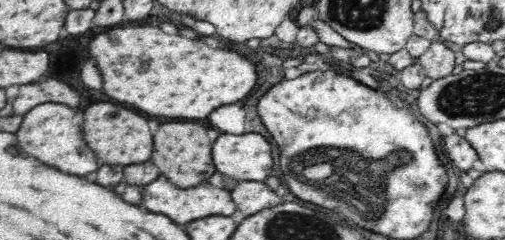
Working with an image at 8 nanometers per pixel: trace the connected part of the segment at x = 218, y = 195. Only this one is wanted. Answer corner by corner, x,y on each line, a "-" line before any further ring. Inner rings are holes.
164,176
156,178
154,182
150,182
148,186
144,186
142,190
142,200
144,200
144,206
150,210
150,212
158,212
158,214
166,214
168,218
172,218
176,224
188,224
192,220
198,220
198,218
206,218
206,216
214,216
214,214
220,214
220,216
230,216
234,214
236,206
230,198
230,192
228,190
220,190
220,188
214,188
212,184
204,182
196,188
188,188
188,190
180,190
176,188
174,184
170,184

